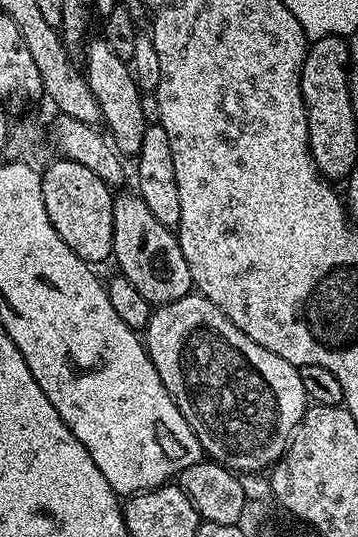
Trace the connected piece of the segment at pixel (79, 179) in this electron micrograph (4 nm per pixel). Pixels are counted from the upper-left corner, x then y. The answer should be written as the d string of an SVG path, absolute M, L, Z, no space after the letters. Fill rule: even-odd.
M56 158L55 163L42 172L43 192L45 193L45 213L53 221L53 229L86 263L98 265L113 255L113 198L112 188L108 187L97 173L77 165L72 159Z

